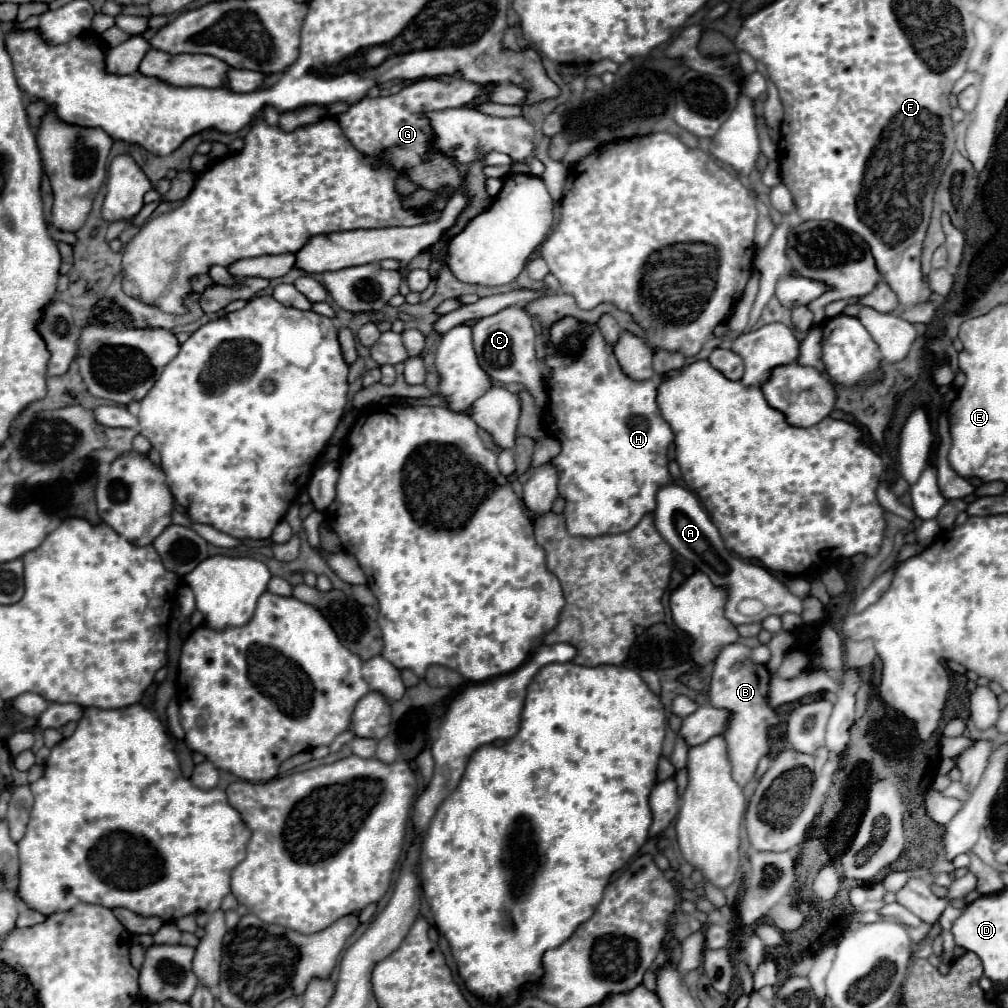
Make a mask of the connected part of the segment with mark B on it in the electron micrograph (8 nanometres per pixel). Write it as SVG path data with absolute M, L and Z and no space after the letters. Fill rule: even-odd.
M727 644L713 668L709 702L715 708L729 708L733 712L733 720L729 720L729 728L725 730L723 738L727 742L729 762L733 766L733 780L743 788L755 774L759 760L769 752L769 726L777 724L777 714L767 700L769 692L769 672L761 664L745 664L745 668L733 668L737 660L745 660L749 656L749 648L743 644Z

